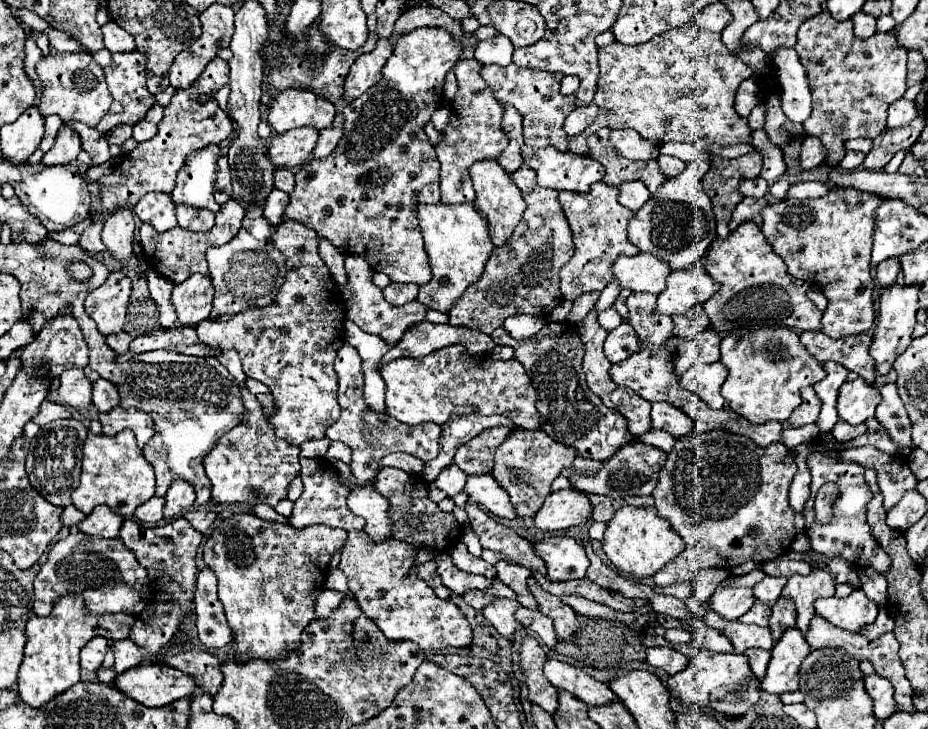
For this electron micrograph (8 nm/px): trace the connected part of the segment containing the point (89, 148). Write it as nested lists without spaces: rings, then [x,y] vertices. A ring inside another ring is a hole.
[[[68,122],[64,126],[74,128],[80,138],[82,138],[82,148],[90,154],[92,159],[92,166],[102,166],[106,162],[110,162],[110,152],[108,152],[108,142],[106,142],[105,135],[100,134],[96,128],[88,128],[82,126],[80,122]]]

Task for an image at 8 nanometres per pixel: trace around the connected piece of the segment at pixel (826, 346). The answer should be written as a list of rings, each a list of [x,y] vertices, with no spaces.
[[[808,330],[800,336],[800,342],[810,350],[810,354],[818,362],[834,360],[842,364],[844,368],[856,372],[860,378],[864,378],[868,384],[874,384],[874,358],[870,356],[870,336],[868,334],[856,334],[850,338],[830,338],[822,332]]]

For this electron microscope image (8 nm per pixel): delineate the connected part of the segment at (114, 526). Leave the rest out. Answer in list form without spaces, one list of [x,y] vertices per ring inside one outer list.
[[[96,506],[80,524],[78,530],[86,534],[98,534],[104,538],[116,538],[124,518],[114,514],[108,506]]]

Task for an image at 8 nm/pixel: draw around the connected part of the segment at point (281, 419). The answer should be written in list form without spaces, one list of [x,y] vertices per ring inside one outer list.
[[[288,220],[276,228],[272,242],[286,256],[286,266],[288,266],[286,282],[280,288],[276,302],[266,308],[254,308],[254,310],[236,314],[228,322],[204,320],[196,326],[196,330],[198,330],[200,342],[204,342],[206,346],[212,346],[218,350],[236,350],[240,354],[244,374],[248,378],[256,378],[262,384],[266,384],[276,398],[276,412],[268,416],[268,420],[274,426],[278,438],[294,446],[300,446],[306,440],[324,438],[330,424],[340,416],[340,406],[336,400],[338,376],[332,368],[332,362],[340,348],[340,338],[344,336],[346,308],[344,308],[344,300],[338,284],[334,282],[328,266],[318,254],[318,234],[314,230],[306,228],[300,222]]]

